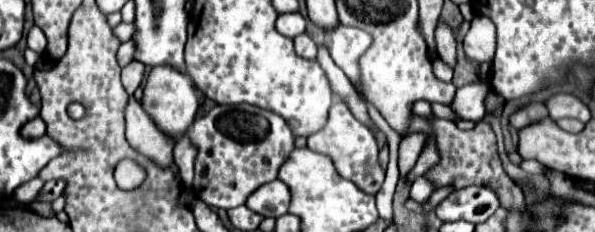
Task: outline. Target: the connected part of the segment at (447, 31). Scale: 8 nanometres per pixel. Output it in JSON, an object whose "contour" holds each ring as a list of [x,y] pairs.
{"contour":[[[437,22],[435,28],[435,42],[437,42],[437,54],[441,60],[445,60],[449,66],[455,64],[455,36],[451,32],[451,26],[447,22]]]}

